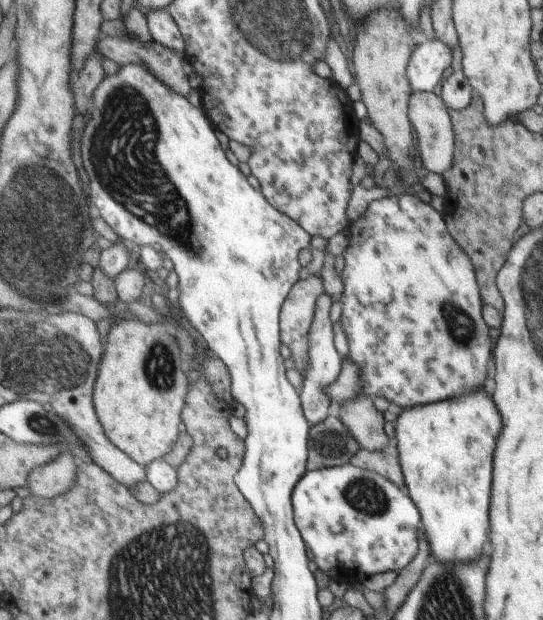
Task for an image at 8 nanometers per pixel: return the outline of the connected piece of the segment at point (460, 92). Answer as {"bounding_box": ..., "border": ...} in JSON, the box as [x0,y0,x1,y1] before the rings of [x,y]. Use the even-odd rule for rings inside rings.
{"bounding_box":[439,47,473,110],"border":[[[459,47],[453,48],[453,72],[447,78],[443,78],[439,86],[440,96],[446,104],[446,109],[460,110],[469,105],[473,91],[463,75],[462,69],[459,69]]]}

